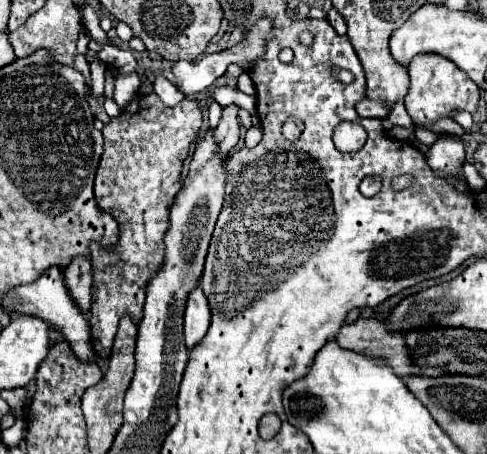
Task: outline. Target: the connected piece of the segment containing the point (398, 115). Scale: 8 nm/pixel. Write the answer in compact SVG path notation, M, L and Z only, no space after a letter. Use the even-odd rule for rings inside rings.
M399 99L393 109L391 109L391 115L387 117L389 121L393 121L395 125L401 125L401 127L411 127L413 121L411 117L407 117L407 111L405 111L405 105L403 105L403 99Z

